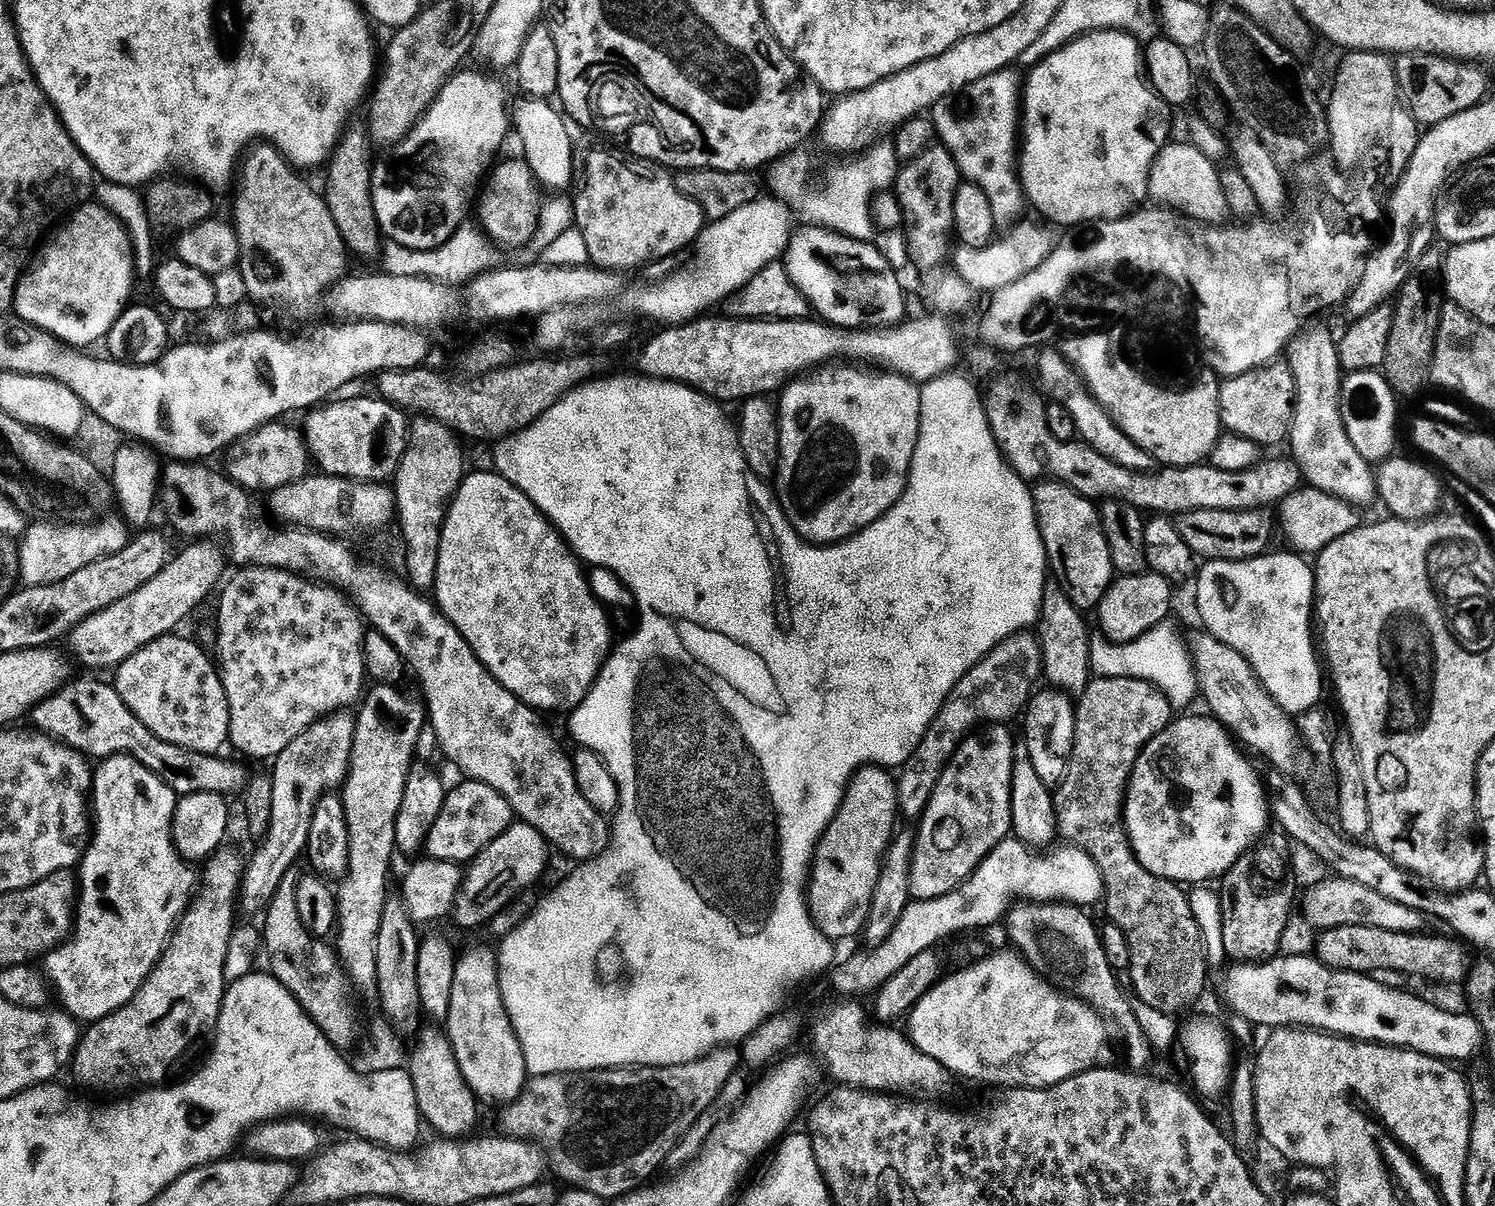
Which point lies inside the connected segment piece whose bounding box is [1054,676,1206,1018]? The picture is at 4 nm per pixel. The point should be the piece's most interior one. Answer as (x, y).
(1116, 718)

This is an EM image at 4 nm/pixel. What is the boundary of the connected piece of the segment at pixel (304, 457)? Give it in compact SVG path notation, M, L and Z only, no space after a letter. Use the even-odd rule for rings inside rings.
M269 422L241 437L225 451L224 458L227 476L250 492L273 492L284 485L303 480L309 473L309 466L312 466L304 434L297 427L294 429L284 425L284 422Z

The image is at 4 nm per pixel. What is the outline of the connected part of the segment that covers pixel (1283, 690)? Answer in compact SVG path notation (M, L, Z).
M1287 550L1288 552L1269 551L1263 556L1256 556L1252 560L1210 560L1207 561L1199 569L1198 575L1195 577L1194 585L1196 584L1196 608L1200 611L1200 620L1205 624L1207 635L1218 638L1226 646L1230 646L1234 650L1238 650L1238 654L1242 654L1242 658L1246 658L1246 662L1251 666L1254 673L1260 680L1260 685L1269 696L1272 697L1274 703L1278 705L1289 716L1296 718L1301 714L1313 711L1317 707L1316 704L1324 696L1324 680L1326 684L1326 676L1322 671L1322 664L1316 661L1316 652L1318 656L1318 648L1312 645L1312 628L1314 632L1314 597L1316 594L1316 577L1314 568L1311 563L1308 564L1303 555L1297 554L1295 551Z

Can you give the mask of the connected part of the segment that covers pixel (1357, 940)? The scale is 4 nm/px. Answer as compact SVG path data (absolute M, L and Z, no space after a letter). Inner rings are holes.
M1371 923L1338 925L1328 931L1321 931L1314 944L1314 956L1327 967L1338 971L1363 972L1367 974L1382 974L1378 972L1405 972L1408 976L1426 976L1430 980L1441 980L1444 984L1458 985L1465 979L1464 966L1465 945L1459 939L1447 940L1444 936L1422 936L1423 934L1405 934L1388 932L1386 929L1374 928Z

